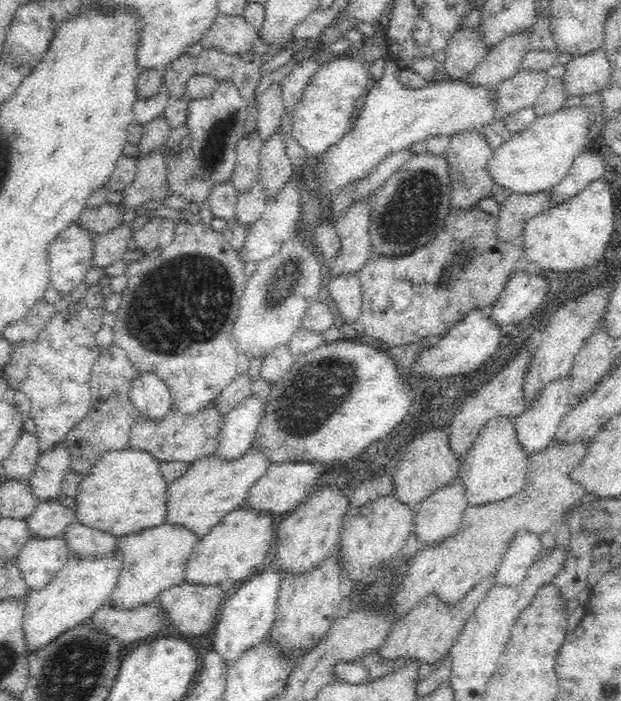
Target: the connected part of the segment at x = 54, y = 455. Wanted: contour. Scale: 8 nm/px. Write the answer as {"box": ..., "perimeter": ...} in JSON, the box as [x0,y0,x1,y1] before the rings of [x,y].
{"box":[27,443,69,502],"perimeter":[[[63,443],[48,453],[39,455],[34,470],[27,480],[27,487],[36,502],[55,502],[60,496],[64,473],[69,471],[69,458]]]}

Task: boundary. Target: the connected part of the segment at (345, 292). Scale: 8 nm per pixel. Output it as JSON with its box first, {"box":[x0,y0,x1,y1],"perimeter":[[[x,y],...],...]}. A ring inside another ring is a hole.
{"box":[322,274,361,324],"perimeter":[[[356,274],[334,278],[322,286],[322,295],[327,295],[334,302],[344,324],[351,324],[358,318],[361,311],[361,288]]]}

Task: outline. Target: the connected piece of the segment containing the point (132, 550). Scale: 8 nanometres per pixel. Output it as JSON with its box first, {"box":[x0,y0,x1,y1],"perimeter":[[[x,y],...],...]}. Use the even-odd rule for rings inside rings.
{"box":[103,524,196,610],"perimeter":[[[164,524],[119,537],[113,553],[119,562],[116,582],[103,606],[111,606],[115,610],[134,610],[153,604],[156,595],[164,589],[182,584],[182,569],[196,540],[186,529]]]}

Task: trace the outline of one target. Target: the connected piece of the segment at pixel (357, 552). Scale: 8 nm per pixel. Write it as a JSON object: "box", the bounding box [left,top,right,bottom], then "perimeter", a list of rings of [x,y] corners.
{"box":[339,491,416,579],"perimeter":[[[395,491],[360,506],[351,505],[343,520],[339,542],[342,545],[343,560],[348,566],[348,578],[357,579],[372,565],[377,565],[385,558],[400,555],[406,539],[414,531],[416,514],[416,505],[403,502]]]}

